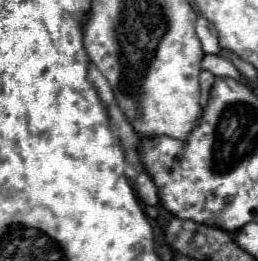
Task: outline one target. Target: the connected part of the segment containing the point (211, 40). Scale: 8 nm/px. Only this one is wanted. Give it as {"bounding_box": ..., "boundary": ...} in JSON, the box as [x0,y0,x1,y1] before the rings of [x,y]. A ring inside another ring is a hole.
{"bounding_box":[196,16,220,54],"boundary":[[[198,16],[198,20],[196,20],[196,34],[198,34],[198,38],[202,42],[202,50],[206,54],[218,54],[220,52],[216,30],[204,16]]]}

